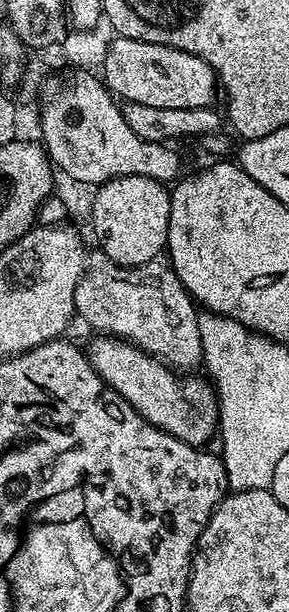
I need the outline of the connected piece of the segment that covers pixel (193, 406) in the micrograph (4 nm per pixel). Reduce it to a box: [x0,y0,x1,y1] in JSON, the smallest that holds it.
[86,334,219,446]

